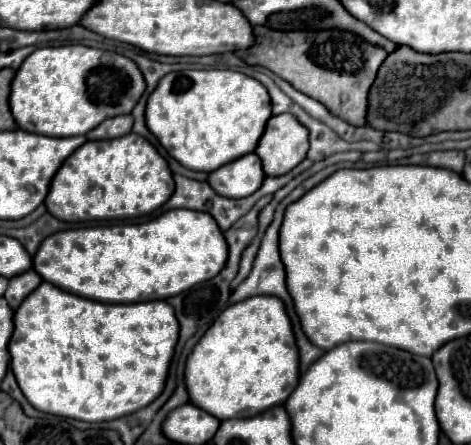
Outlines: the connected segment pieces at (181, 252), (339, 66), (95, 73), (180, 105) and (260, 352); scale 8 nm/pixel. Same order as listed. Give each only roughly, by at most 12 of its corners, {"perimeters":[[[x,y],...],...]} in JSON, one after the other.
{"perimeters":[[[203,212],[93,220],[33,270],[99,302],[167,300],[217,276]],[[255,28],[265,66],[349,124],[387,58],[353,32]],[[35,50],[9,104],[19,128],[79,136],[131,114],[131,58]],[[183,70],[147,100],[147,128],[185,168],[257,148],[267,88]],[[283,302],[221,312],[185,364],[189,402],[257,416],[299,384]]]}

